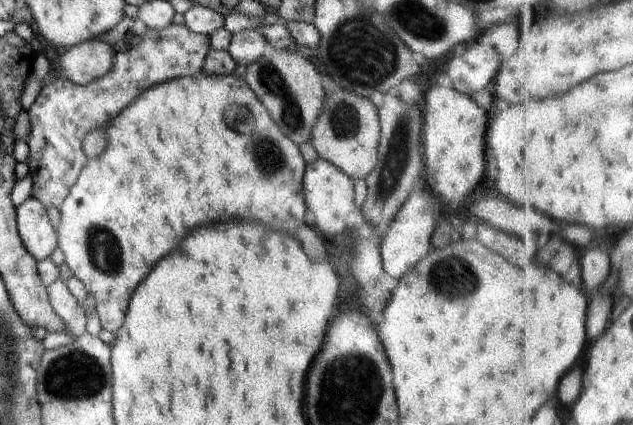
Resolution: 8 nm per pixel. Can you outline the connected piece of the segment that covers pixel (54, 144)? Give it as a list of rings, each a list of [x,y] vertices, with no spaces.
[[[171,23],[165,30],[147,29],[130,50],[116,53],[115,64],[107,76],[85,87],[74,87],[65,76],[54,82],[45,82],[39,96],[27,110],[30,133],[25,140],[29,147],[25,162],[33,182],[31,198],[39,200],[45,208],[55,206],[59,210],[89,162],[82,148],[86,134],[119,116],[123,108],[127,108],[147,88],[176,78],[197,76],[202,72],[205,57],[211,49],[209,36],[191,32],[186,24],[179,26]]]

